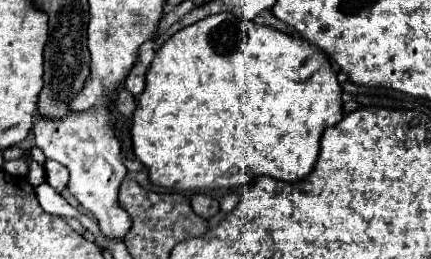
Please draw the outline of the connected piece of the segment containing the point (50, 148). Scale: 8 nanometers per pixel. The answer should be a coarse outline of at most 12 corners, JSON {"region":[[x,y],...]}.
{"region":[[111,109],[35,121],[35,145],[71,173],[67,189],[107,237],[131,217]]}

